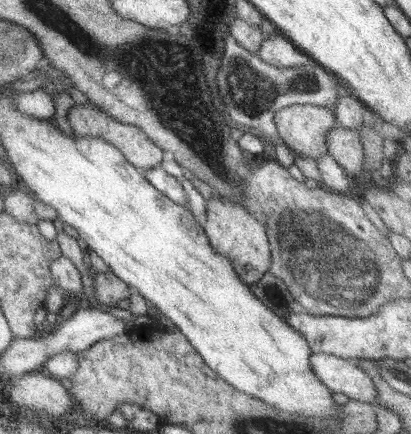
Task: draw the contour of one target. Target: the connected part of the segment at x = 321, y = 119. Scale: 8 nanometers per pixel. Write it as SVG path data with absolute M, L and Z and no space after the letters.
M311 104L281 108L273 119L285 145L316 162L328 153L326 133L339 126L333 109Z

